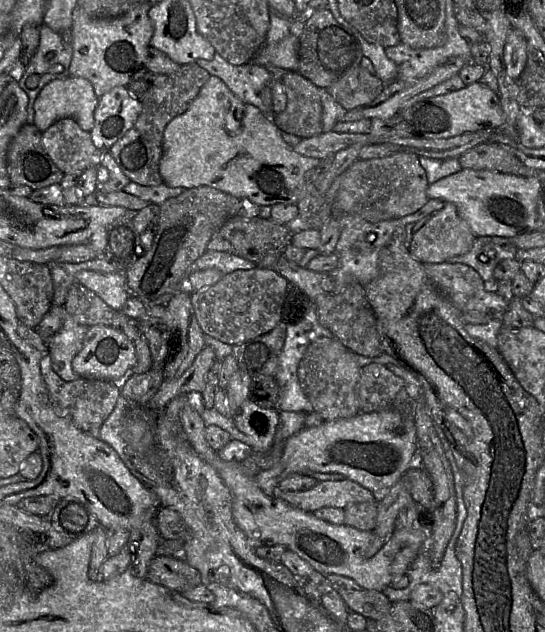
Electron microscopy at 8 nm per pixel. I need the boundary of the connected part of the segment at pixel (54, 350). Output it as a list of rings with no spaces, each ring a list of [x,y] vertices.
[[[65,309],[61,329],[46,341],[51,367],[66,382],[80,378],[72,369],[72,361],[81,351],[89,328],[89,326],[77,323]]]

